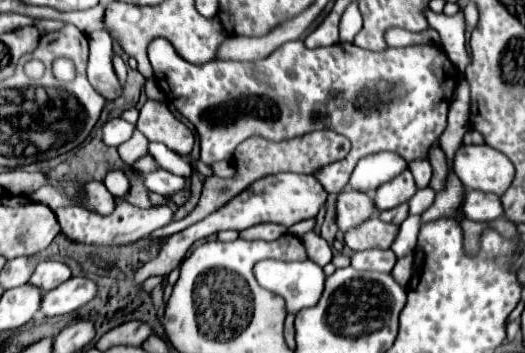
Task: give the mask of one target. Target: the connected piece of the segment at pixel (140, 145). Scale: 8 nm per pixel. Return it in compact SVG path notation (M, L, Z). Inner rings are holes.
M135 128L133 136L131 136L125 144L119 146L119 156L121 156L121 160L123 160L127 166L129 166L129 164L133 166L133 162L147 152L147 144L149 144L149 140Z

